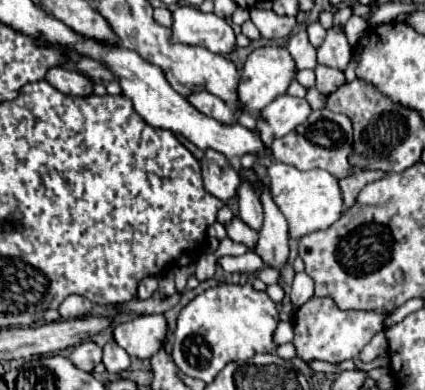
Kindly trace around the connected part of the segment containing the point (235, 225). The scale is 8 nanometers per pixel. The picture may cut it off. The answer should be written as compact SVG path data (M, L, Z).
M237 215L225 225L225 229L233 241L239 241L245 245L253 245L253 241L257 241L257 231L251 229L249 225L245 225Z

